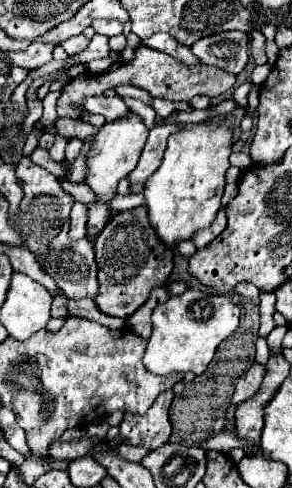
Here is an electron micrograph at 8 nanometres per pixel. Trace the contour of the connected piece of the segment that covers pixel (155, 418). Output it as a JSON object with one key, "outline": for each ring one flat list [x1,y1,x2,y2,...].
{"outline":[[167,389,157,397,157,401,149,407,145,415,125,413,121,423,121,435,127,445,143,445,149,449,157,449,159,445,169,441,171,423,169,423,169,405,173,399,173,391]]}

